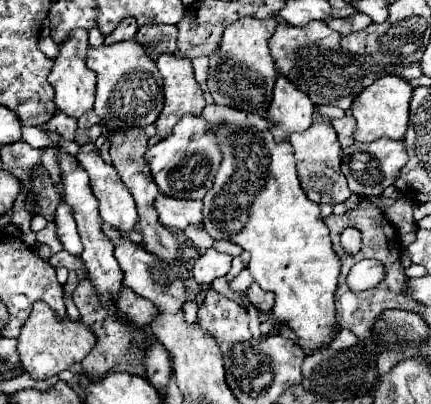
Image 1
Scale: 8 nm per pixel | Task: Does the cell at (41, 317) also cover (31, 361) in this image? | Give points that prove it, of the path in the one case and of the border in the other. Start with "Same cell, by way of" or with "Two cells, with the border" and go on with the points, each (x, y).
Same cell, by way of (28, 360)

